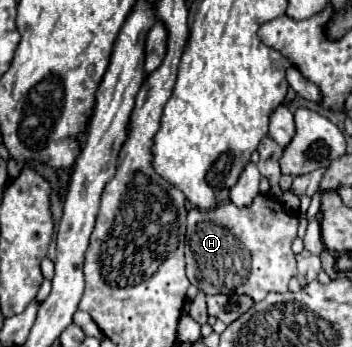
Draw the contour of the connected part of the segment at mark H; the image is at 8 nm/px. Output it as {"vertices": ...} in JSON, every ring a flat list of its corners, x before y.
{"vertices":[[255,196,253,204,245,208,237,208,233,202,211,210,191,208,185,234,187,278,205,294,245,294,255,302,269,292,287,292,289,280,297,274,291,252,297,226,299,218,269,196]]}

